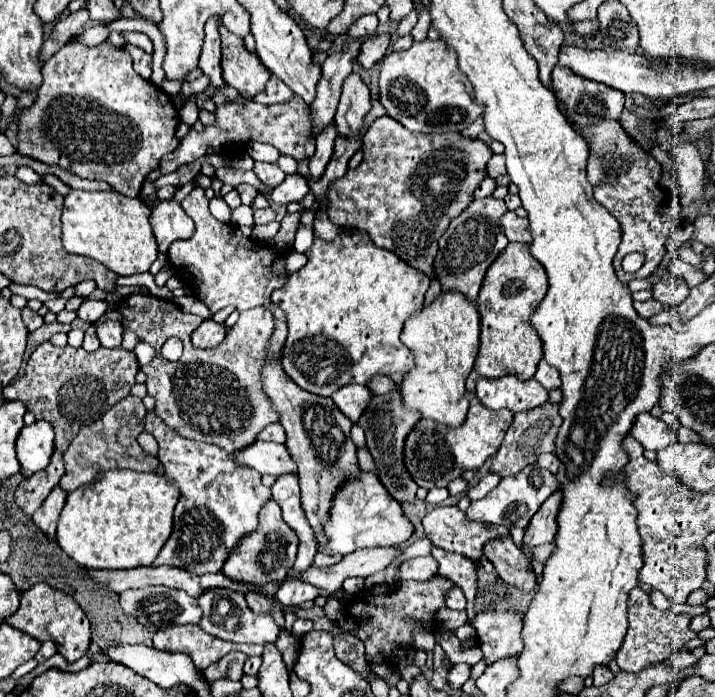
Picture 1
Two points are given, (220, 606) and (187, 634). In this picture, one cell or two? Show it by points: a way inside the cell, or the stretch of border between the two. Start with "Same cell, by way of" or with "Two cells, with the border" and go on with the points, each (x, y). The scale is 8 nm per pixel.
Two cells, with the border (198, 624), (206, 633), (209, 633), (214, 637), (218, 637), (218, 639), (229, 641), (232, 643), (260, 644), (263, 646)

